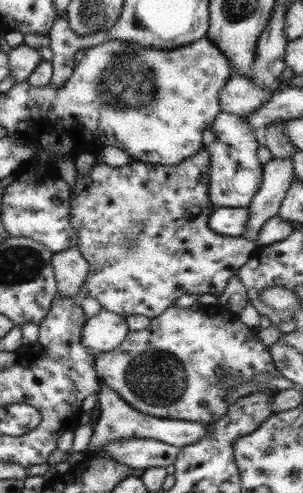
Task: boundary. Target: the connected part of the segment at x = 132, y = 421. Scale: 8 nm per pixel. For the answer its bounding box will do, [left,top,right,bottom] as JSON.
[87,379,205,453]

